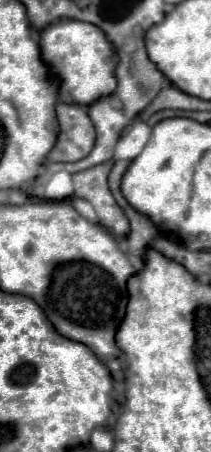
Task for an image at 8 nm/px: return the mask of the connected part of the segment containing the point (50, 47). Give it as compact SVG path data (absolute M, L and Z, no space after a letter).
M76 19L52 23L40 31L40 49L42 59L50 65L50 71L60 77L60 101L92 105L94 101L116 91L118 53L100 27Z

